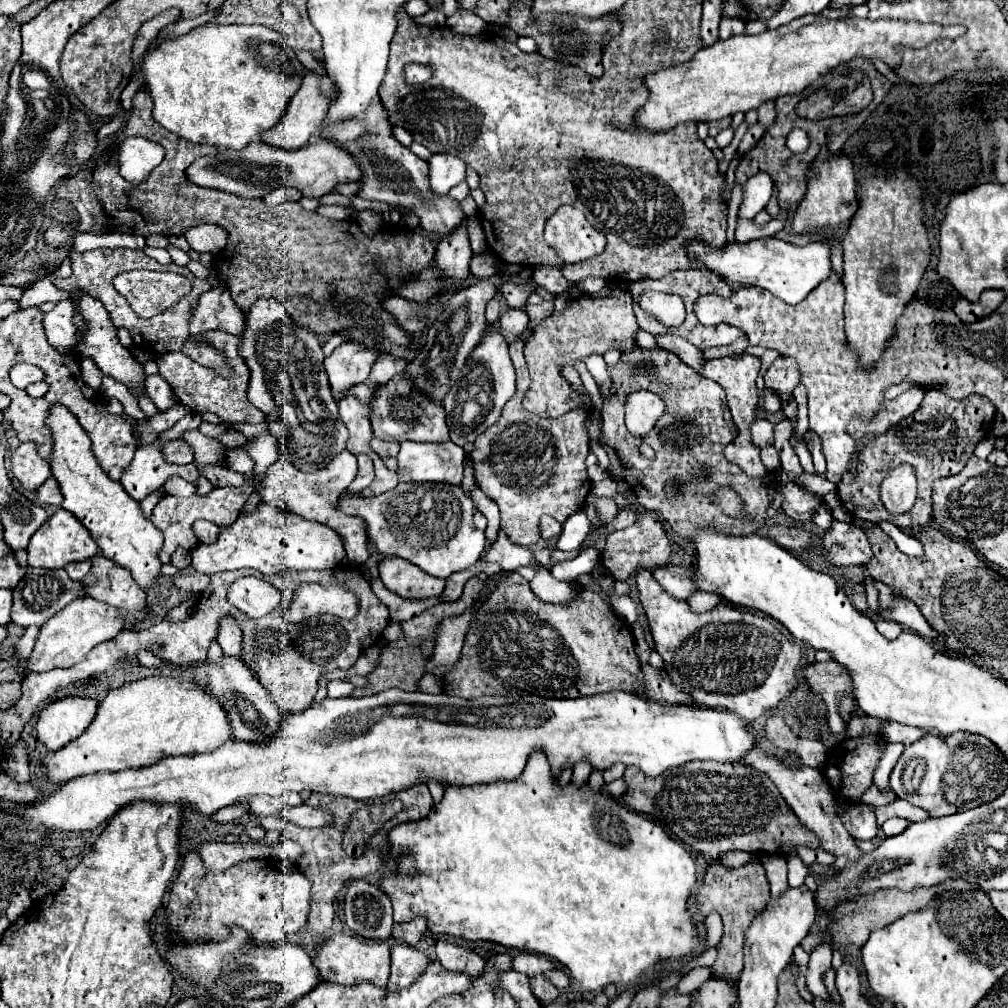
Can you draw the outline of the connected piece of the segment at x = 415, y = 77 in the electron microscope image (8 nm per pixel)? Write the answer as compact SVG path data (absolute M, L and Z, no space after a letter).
M408 64L404 68L404 78L408 84L422 84L424 80L430 78L430 68L426 68L422 64Z

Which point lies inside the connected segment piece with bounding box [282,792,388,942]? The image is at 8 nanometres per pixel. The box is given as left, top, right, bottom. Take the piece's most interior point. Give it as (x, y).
(324, 863)

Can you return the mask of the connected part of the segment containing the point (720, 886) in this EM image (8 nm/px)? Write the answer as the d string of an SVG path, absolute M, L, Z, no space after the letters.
M720 862L708 868L704 882L698 888L698 904L704 916L716 910L724 920L724 936L720 940L718 958L712 966L716 976L728 976L738 980L738 974L744 968L744 934L750 928L750 922L766 908L768 900L770 900L770 884L768 884L768 878L764 878L762 864L750 864L748 876L744 868L726 868Z

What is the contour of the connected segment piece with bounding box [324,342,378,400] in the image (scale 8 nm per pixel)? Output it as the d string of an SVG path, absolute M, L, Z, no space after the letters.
M354 342L340 344L324 360L324 368L326 368L334 398L338 400L352 386L366 382L376 358L378 356L374 356L374 352L370 352L368 348L362 348L362 344L354 344Z

